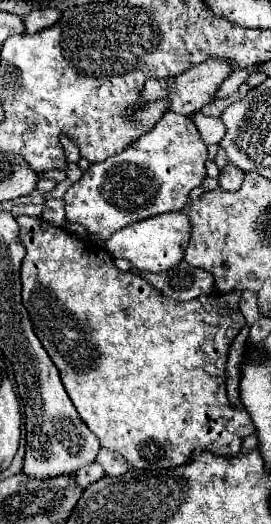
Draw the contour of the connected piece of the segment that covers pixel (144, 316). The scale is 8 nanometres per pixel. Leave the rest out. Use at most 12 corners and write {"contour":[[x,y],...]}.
{"contour":[[18,217],[22,303],[134,469],[234,457],[236,293],[164,297]]}

